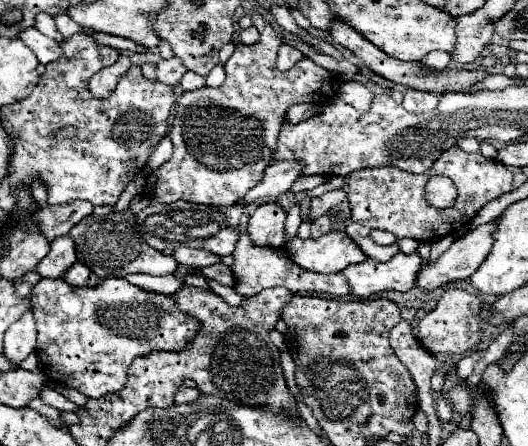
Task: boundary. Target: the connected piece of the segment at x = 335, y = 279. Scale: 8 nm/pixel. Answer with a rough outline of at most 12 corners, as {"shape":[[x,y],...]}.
{"shape":[[240,235],[234,289],[254,297],[270,287],[346,297],[342,273],[302,271],[272,247]]}

